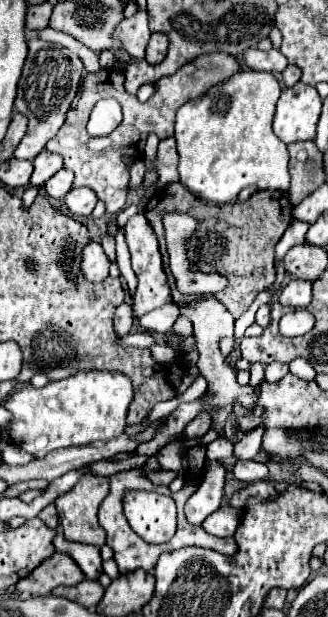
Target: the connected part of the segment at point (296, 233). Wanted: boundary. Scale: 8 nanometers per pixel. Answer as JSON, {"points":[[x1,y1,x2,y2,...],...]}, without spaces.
{"points":[[296,219,290,223,290,229,286,229,286,233,282,235,280,243,276,245,276,261,282,261,284,255,286,255,286,251,288,251,290,247,294,247,294,245,306,241,304,235,306,235,308,227,310,227,308,223,302,223,302,221,296,221]]}

